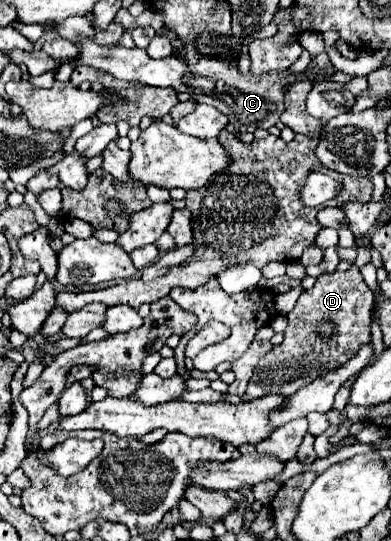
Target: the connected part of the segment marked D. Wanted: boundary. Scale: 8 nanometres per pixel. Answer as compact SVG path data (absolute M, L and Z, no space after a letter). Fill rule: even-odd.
M350 266L346 272L336 270L332 274L320 274L314 288L304 290L294 310L286 314L288 328L284 330L284 342L280 346L274 346L272 352L268 352L260 360L242 400L250 402L266 394L290 396L312 380L344 366L350 358L358 354L364 344L372 342L372 308L372 290L362 280L358 266ZM322 322L332 326L332 334L322 336L318 332Z

